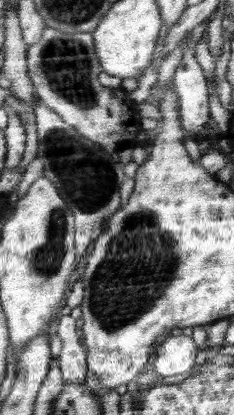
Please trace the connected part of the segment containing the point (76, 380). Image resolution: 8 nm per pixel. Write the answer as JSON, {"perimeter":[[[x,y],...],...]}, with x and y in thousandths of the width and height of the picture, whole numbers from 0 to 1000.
{"perimeter":[[[303,759],[261,761],[252,771],[252,807],[265,841],[261,908],[286,928],[359,928],[372,894],[372,846],[346,812],[329,810],[325,769]]]}

